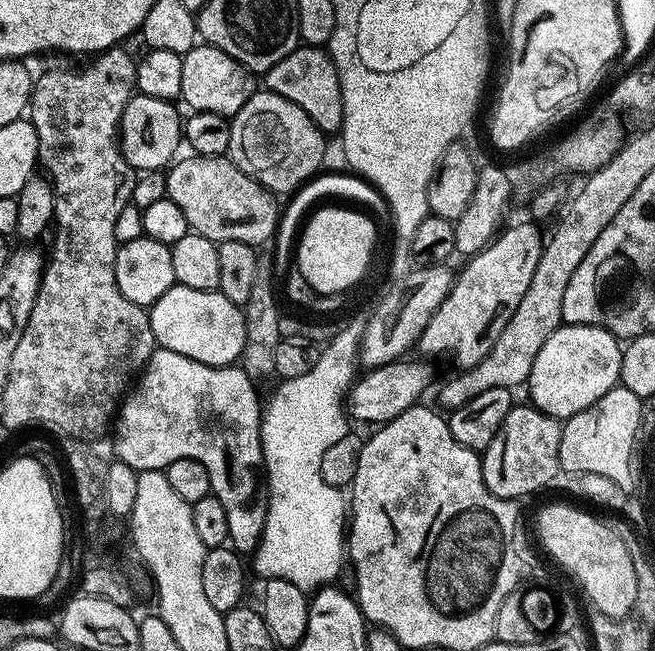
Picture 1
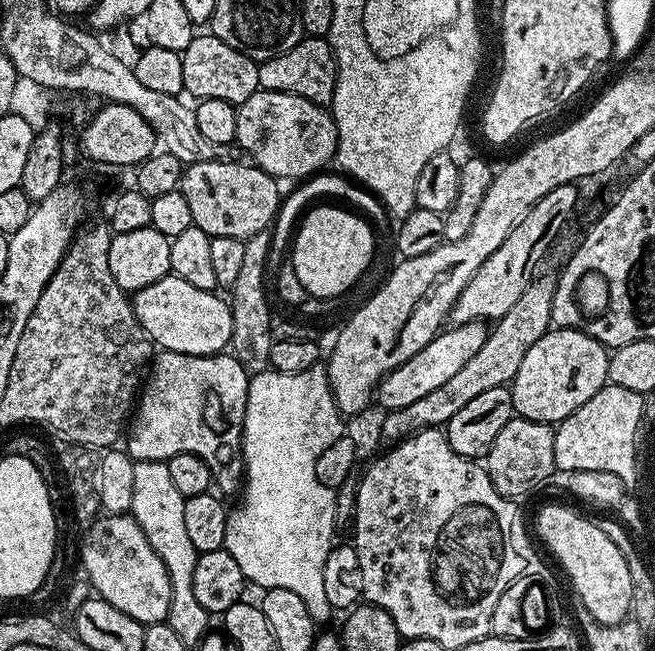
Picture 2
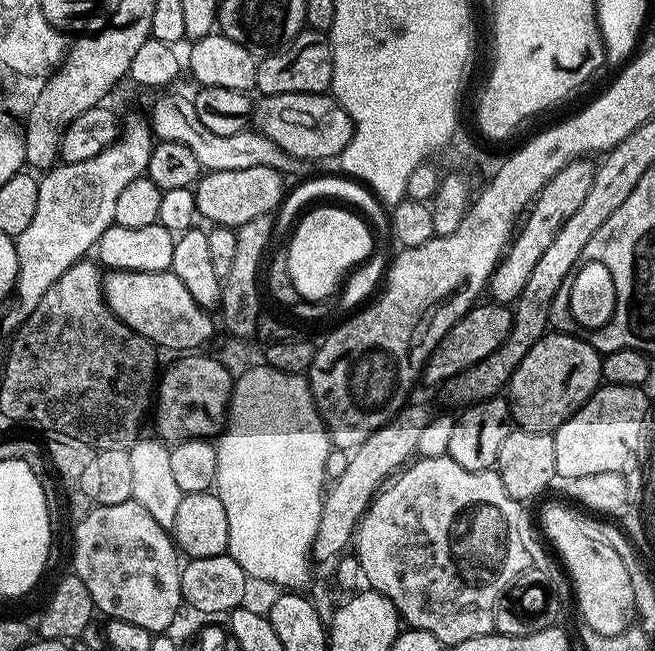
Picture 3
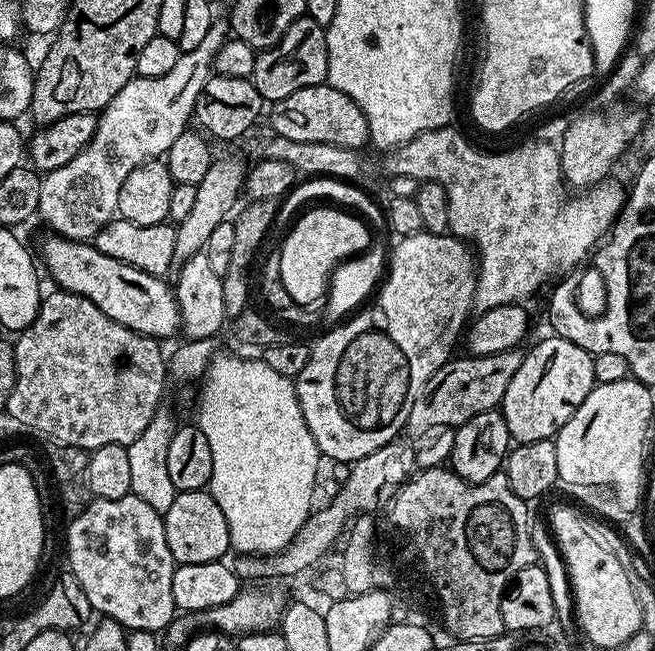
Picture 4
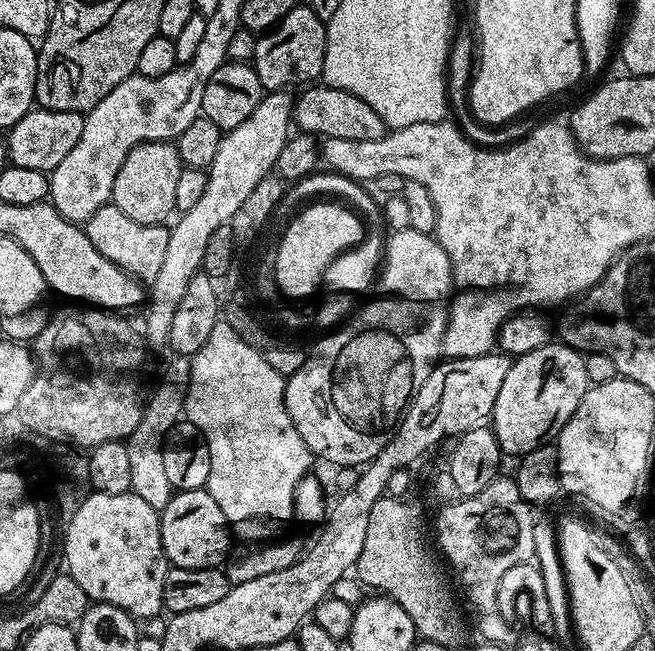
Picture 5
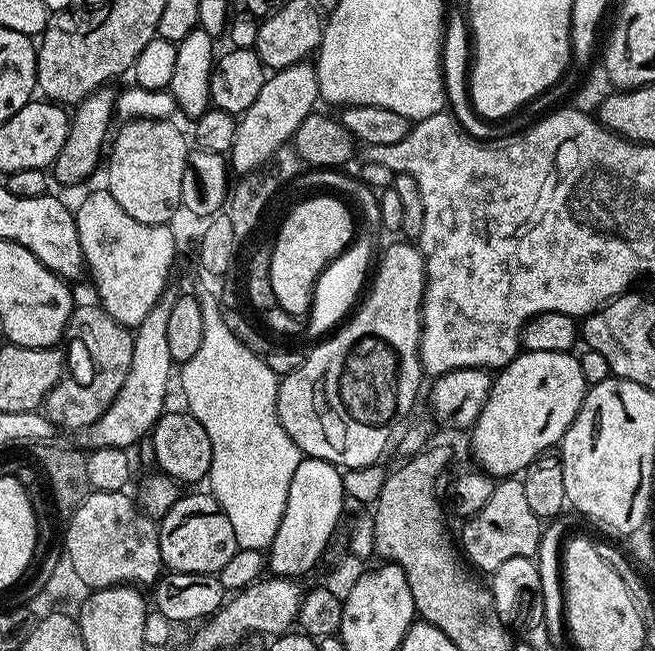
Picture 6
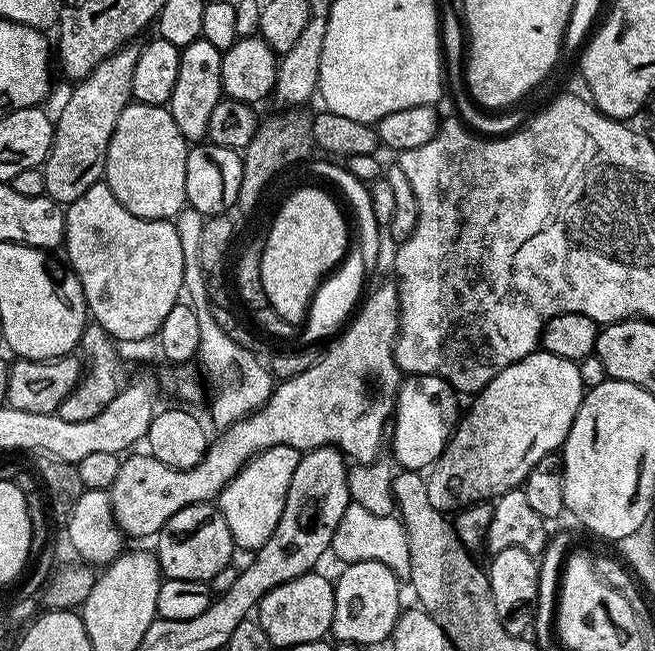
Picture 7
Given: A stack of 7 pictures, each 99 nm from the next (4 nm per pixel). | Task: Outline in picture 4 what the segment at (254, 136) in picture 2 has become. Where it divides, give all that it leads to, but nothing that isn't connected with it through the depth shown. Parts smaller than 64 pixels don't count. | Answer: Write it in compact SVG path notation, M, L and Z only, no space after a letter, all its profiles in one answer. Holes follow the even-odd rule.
M330 83L306 86L306 90L290 94L290 98L275 101L271 108L271 131L282 138L290 138L294 142L330 142L330 146L357 150L369 143L366 114L362 114L354 98L346 98L342 90L334 90Z

